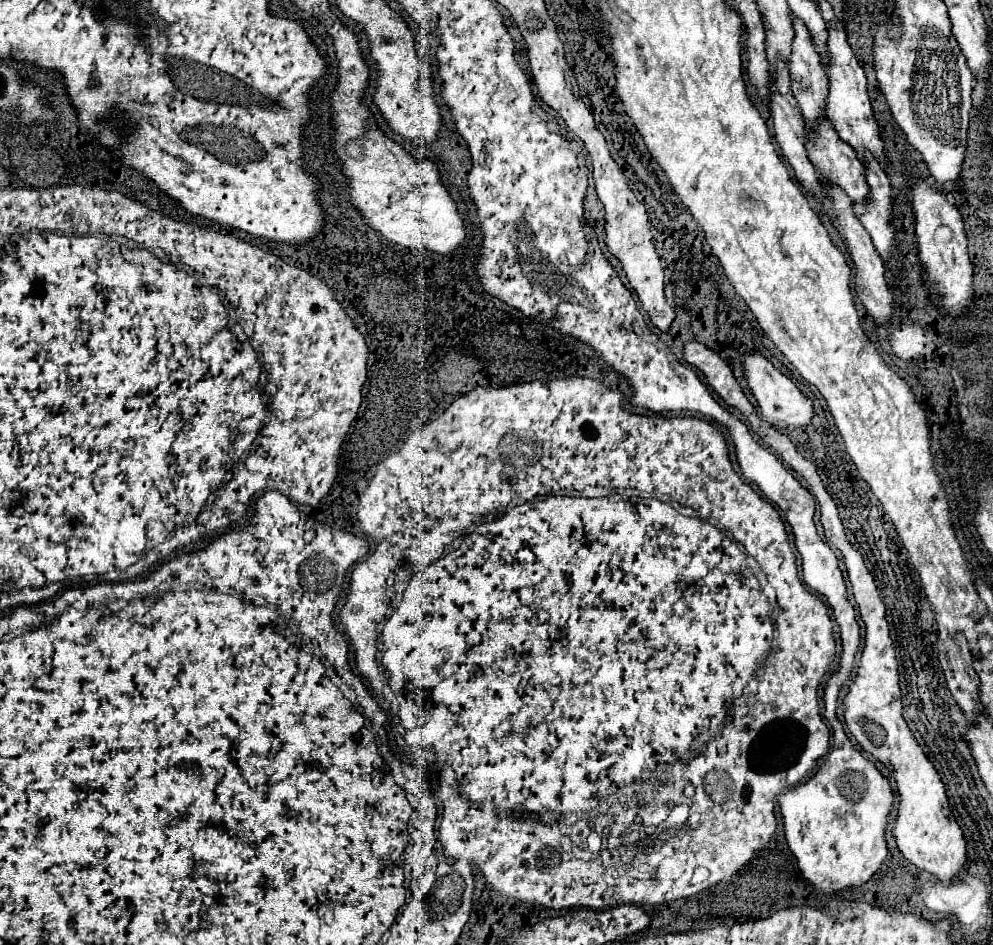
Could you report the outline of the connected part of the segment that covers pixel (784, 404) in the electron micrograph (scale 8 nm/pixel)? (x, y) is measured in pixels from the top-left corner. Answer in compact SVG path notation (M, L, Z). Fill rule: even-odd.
M749 354L745 356L743 366L745 366L745 378L749 382L749 388L759 408L763 410L763 418L767 422L785 422L791 426L809 426L813 422L815 410L811 400L803 396L803 392L785 374L781 374L767 358L763 358L761 354Z

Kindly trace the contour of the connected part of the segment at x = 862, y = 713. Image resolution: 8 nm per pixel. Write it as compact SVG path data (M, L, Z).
M699 342L685 344L683 354L689 364L693 364L695 368L699 368L705 374L709 386L729 406L735 406L747 420L751 420L751 430L755 434L759 434L765 440L765 444L771 446L789 468L793 468L795 472L799 472L805 478L805 482L809 484L809 490L817 498L817 504L821 508L821 524L825 530L823 532L825 540L843 552L849 580L853 586L853 598L859 608L861 620L865 622L865 648L863 648L863 654L859 660L857 678L853 680L853 684L849 686L849 692L845 696L845 724L851 728L851 734L855 736L859 746L863 750L867 750L869 754L873 754L877 760L881 760L895 776L901 800L899 800L899 816L897 816L893 834L895 834L897 848L901 850L901 854L909 862L913 862L917 868L935 874L945 886L953 884L957 880L959 872L967 866L967 858L969 858L967 856L967 838L963 838L963 828L959 824L959 816L953 810L953 806L949 804L949 796L947 796L947 790L945 790L945 784L943 784L939 772L935 770L933 762L925 756L923 748L919 746L919 742L915 740L913 732L909 730L909 726L903 718L903 702L901 702L899 672L897 672L899 662L897 662L897 656L895 656L895 650L891 644L893 638L889 636L891 628L887 622L887 606L875 586L875 578L865 568L863 556L849 544L849 538L845 536L845 530L843 530L843 522L839 518L839 510L835 508L835 500L829 496L829 492L817 472L817 466L811 460L807 460L787 436L777 432L773 426L765 424L761 418L755 418L755 406L749 402L743 388L739 386L739 382L731 370L731 364L727 360L723 360L715 350L707 348L705 344L699 344Z

